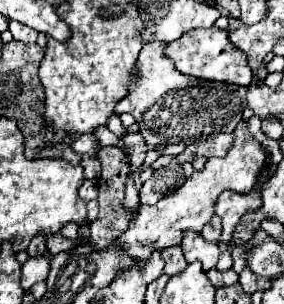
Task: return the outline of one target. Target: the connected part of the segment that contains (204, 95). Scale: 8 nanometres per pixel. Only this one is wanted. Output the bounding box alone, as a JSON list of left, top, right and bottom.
[114,43,246,145]

